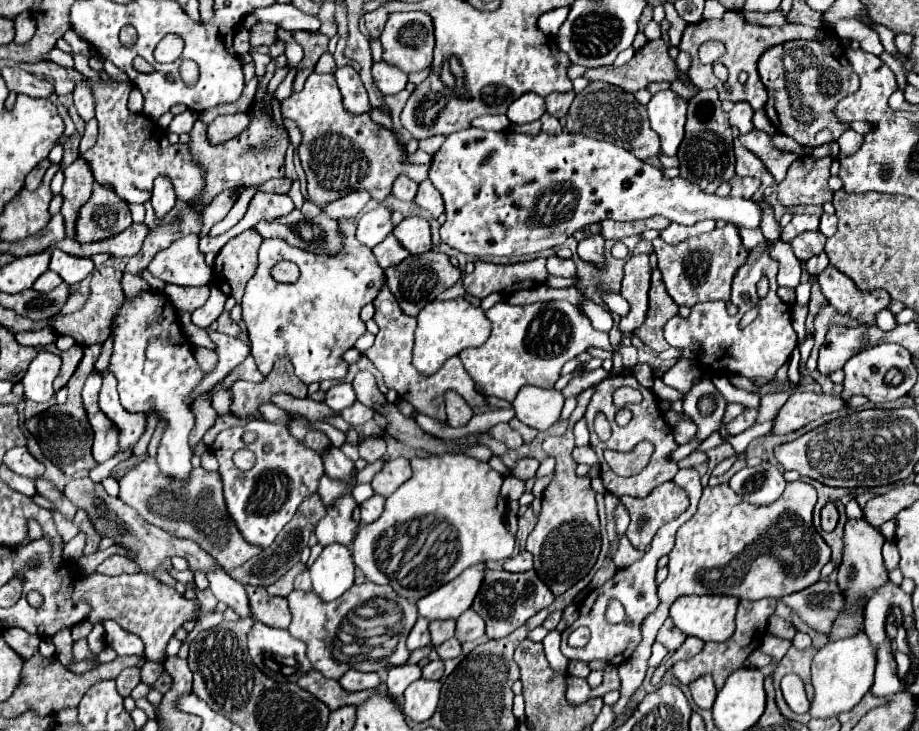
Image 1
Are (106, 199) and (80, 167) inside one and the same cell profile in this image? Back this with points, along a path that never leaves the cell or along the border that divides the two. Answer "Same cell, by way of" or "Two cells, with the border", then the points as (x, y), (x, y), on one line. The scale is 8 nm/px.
Two cells, with the border (75, 239), (75, 223), (77, 217), (79, 216), (80, 208), (89, 200), (89, 197), (92, 193), (93, 185), (95, 183)

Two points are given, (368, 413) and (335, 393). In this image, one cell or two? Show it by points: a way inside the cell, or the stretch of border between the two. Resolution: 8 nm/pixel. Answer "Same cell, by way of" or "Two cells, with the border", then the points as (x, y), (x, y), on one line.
Two cells, with the border (339, 414), (357, 401)

